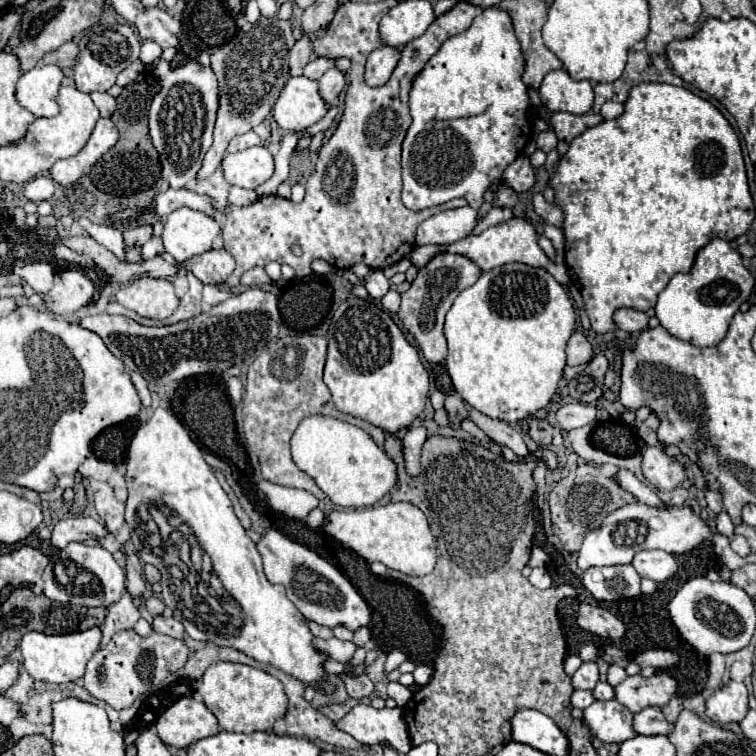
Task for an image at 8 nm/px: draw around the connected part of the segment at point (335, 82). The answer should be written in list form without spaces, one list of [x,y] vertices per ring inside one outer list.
[[[331,67],[321,79],[319,79],[319,93],[325,101],[325,107],[331,109],[331,103],[333,99],[339,97],[339,93],[343,91],[345,87],[345,75],[341,71],[337,71],[335,67]]]

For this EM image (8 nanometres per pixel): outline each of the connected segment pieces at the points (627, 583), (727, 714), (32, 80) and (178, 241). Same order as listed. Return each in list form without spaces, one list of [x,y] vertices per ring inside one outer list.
[[[633,565],[591,567],[583,573],[585,589],[597,601],[619,601],[639,595],[641,577]]]
[[[729,681],[707,701],[707,717],[715,723],[741,721],[749,711],[749,691],[741,681]]]
[[[37,65],[25,71],[17,83],[17,101],[35,117],[55,117],[59,113],[57,93],[63,71],[57,65]]]
[[[181,207],[165,219],[165,229],[161,237],[165,251],[181,263],[189,257],[211,251],[213,239],[219,233],[221,227],[213,217]]]

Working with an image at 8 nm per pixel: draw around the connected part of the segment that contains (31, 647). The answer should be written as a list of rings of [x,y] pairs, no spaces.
[[[97,627],[71,635],[45,635],[39,631],[31,631],[21,639],[23,667],[37,681],[45,681],[45,683],[77,681],[83,677],[87,661],[99,649],[99,641],[101,641],[101,631]]]

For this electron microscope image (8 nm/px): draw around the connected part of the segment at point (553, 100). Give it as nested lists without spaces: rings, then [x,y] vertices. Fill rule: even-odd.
[[[565,69],[551,71],[539,87],[541,103],[557,111],[585,115],[593,107],[593,87],[589,81],[573,81]]]

